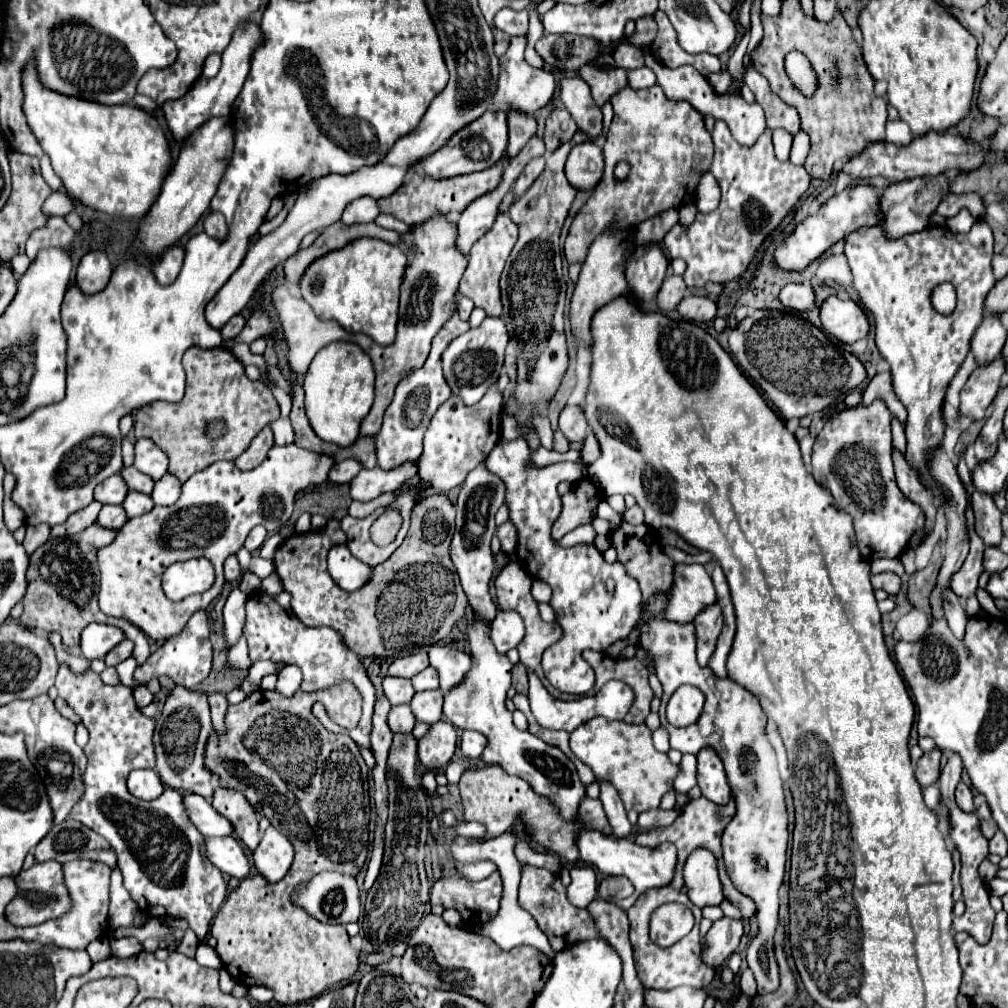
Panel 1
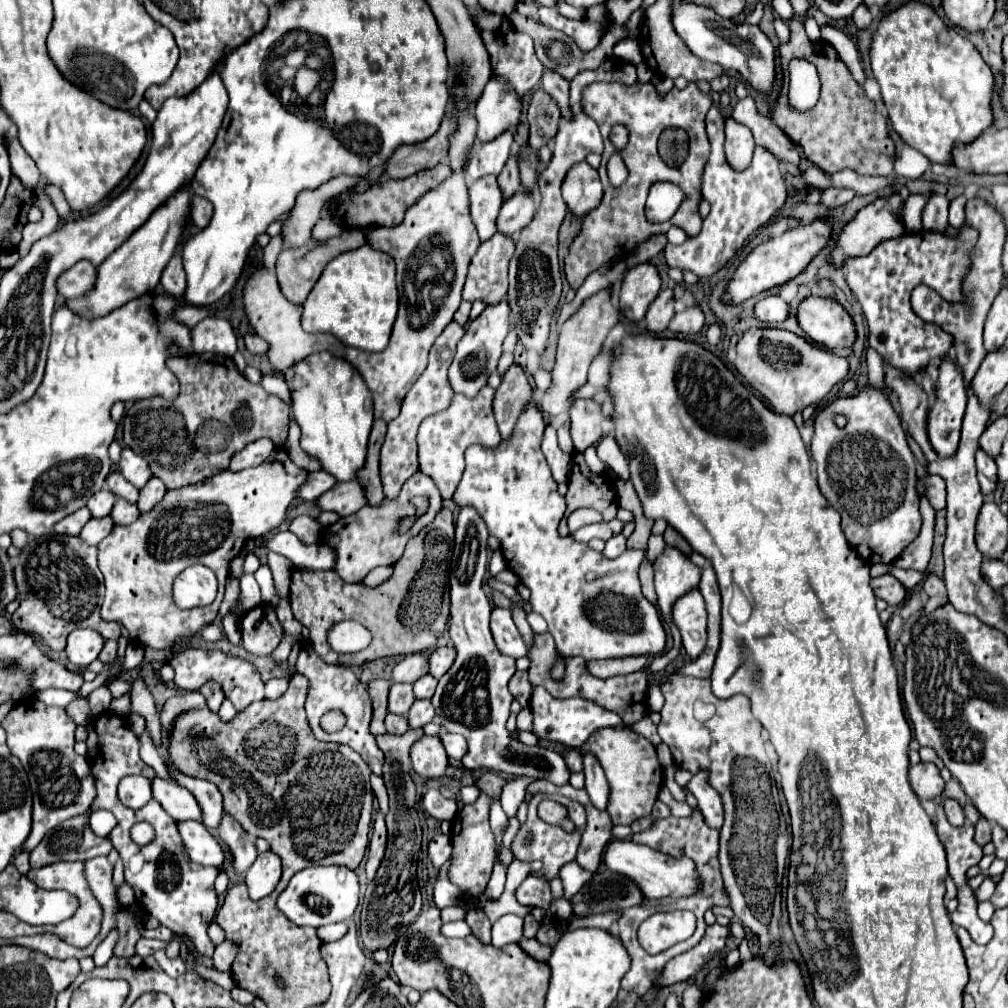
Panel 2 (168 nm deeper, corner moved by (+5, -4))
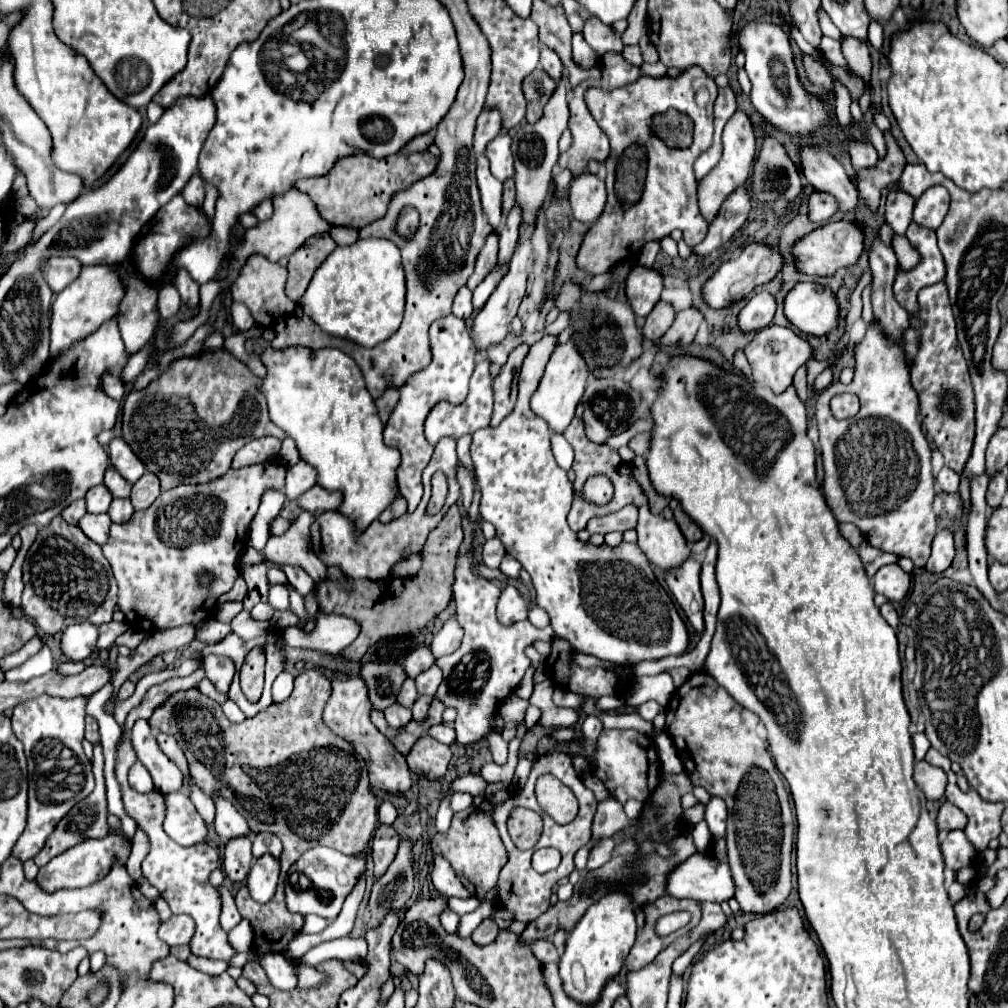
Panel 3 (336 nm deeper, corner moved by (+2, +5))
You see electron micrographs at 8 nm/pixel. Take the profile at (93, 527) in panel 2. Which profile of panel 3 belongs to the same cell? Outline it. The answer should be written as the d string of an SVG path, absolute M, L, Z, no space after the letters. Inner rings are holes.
M85 514L77 524L85 536L89 536L97 544L105 544L109 538L111 518L109 514Z

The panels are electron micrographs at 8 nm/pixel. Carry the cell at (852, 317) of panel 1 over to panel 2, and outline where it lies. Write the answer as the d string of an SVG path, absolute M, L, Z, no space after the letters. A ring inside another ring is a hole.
M810 295L800 301L796 319L806 337L824 349L848 347L856 339L852 317L836 299Z

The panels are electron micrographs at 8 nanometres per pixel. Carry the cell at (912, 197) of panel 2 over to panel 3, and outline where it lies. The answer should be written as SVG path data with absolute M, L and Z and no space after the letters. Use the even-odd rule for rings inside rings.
M893 190L887 194L887 224L893 226L897 234L903 234L913 220L915 198L907 192Z

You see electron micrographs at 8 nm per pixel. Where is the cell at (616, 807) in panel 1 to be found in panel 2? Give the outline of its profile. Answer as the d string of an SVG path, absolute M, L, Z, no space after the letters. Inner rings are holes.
M584 753L582 761L584 761L584 775L586 775L586 791L588 791L590 799L592 799L592 803L600 811L604 811L606 805L608 805L610 787L608 787L604 771L600 767L600 761L592 753Z

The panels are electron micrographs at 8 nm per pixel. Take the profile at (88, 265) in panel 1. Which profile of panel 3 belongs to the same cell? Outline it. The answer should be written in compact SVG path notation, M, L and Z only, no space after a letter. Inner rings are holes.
M51 258L47 266L43 266L43 274L53 292L61 292L67 288L81 272L83 264L75 258Z

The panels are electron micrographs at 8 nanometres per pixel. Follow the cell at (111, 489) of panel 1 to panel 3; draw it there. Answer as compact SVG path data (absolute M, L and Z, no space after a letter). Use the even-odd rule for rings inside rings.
M99 484L99 486L93 486L87 496L87 512L91 514L101 514L101 512L107 512L109 506L111 506L111 500L113 500L113 494L107 490L107 486Z

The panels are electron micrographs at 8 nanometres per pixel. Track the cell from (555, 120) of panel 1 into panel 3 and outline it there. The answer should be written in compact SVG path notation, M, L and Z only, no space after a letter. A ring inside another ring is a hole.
M537 68L535 72L531 72L525 78L523 94L527 98L527 122L529 124L533 124L541 118L543 106L549 102L555 88L557 88L557 84L541 68Z

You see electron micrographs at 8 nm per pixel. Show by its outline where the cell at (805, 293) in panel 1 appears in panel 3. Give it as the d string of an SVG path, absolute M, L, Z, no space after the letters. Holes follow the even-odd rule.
M767 290L755 294L747 306L739 312L739 326L741 330L761 330L771 324L777 310L775 296Z

